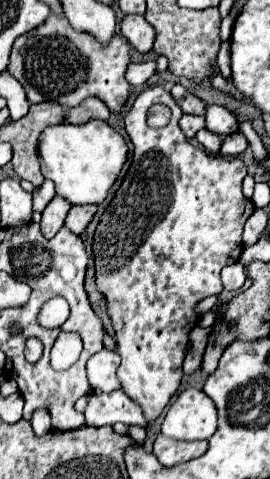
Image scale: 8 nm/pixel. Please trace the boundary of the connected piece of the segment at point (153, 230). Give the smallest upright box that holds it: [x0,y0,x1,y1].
[92,87,254,420]

